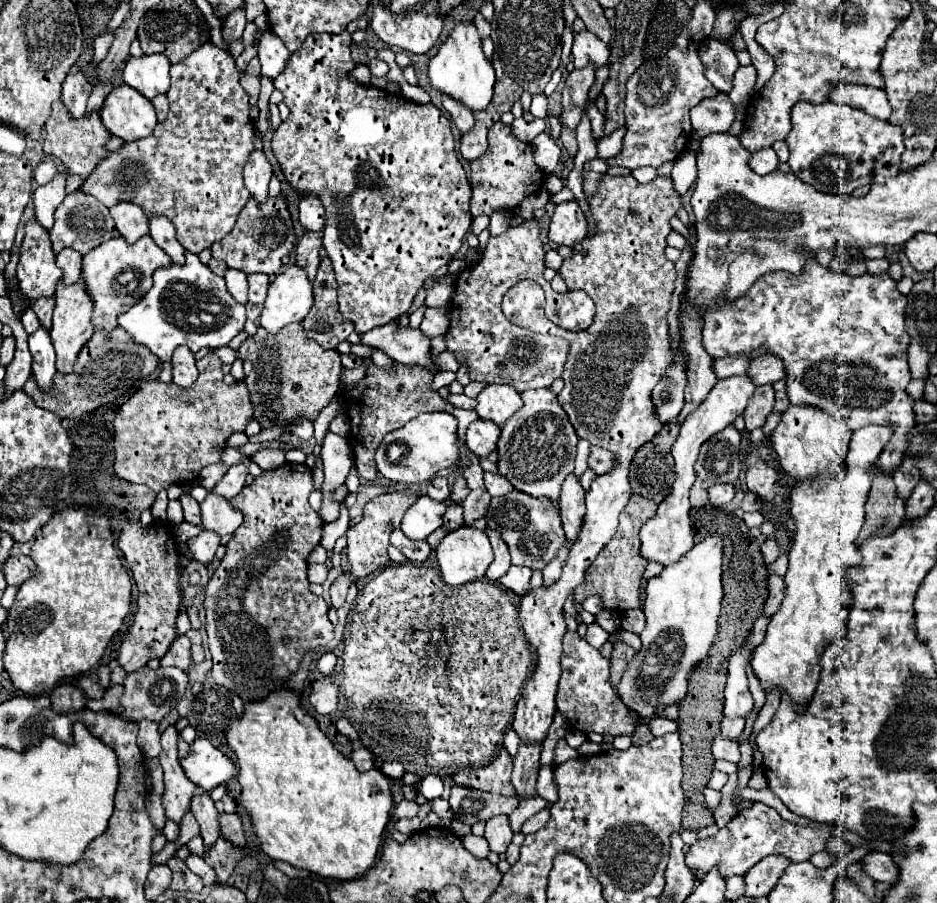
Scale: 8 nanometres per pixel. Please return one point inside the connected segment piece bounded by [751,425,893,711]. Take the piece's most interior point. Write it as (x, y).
(828, 516)

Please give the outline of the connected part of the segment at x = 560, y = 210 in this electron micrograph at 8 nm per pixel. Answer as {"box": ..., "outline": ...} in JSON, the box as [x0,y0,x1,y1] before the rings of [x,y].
{"box":[549,201,587,249],"outline":[[[577,201],[557,205],[551,215],[549,239],[557,245],[567,245],[573,249],[585,237],[587,237],[587,221]]]}

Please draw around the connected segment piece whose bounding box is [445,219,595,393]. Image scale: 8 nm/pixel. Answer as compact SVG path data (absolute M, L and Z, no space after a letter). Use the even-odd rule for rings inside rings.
M531 219L521 223L519 227L509 227L499 237L491 237L483 253L483 261L479 265L465 269L457 277L451 327L445 335L445 341L447 349L455 353L459 363L469 365L469 375L473 381L503 383L523 393L527 389L549 387L553 379L561 377L569 347L565 339L553 335L535 335L527 329L515 327L505 319L501 311L503 295L521 279L533 279L543 287L549 303L547 317L555 325L561 325L563 329L571 331L581 331L589 327L589 323L593 323L595 307L593 301L583 295L583 291L569 291L565 295L559 295L545 281L543 277L545 251L539 239L539 231L541 229L537 219Z

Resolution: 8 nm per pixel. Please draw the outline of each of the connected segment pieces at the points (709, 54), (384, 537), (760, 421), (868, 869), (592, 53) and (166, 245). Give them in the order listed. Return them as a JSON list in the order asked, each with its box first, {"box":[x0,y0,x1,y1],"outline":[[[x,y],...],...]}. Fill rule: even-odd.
[{"box":[701,39,739,94],"outline":[[[707,39],[701,45],[701,61],[705,63],[705,75],[719,92],[729,94],[733,86],[733,76],[739,69],[739,61],[731,47]]]},{"box":[330,491,419,608],"outline":[[[391,491],[385,495],[379,495],[375,499],[371,499],[365,505],[363,511],[363,519],[361,523],[353,525],[347,529],[345,537],[347,537],[347,557],[349,557],[349,573],[343,573],[341,577],[337,577],[330,587],[330,600],[335,608],[341,607],[345,602],[347,589],[353,581],[371,575],[373,571],[377,571],[379,567],[389,563],[387,557],[387,547],[389,547],[389,533],[393,529],[397,529],[401,525],[401,519],[405,515],[405,511],[419,499],[419,493],[405,493],[405,491]]]},{"box":[743,385,773,431],"outline":[[[761,385],[755,389],[753,397],[747,403],[747,409],[743,411],[743,419],[745,419],[745,429],[753,431],[757,427],[765,425],[767,415],[773,411],[773,387],[771,385]]]},{"box":[861,851,897,885],"outline":[[[869,851],[861,859],[861,865],[863,865],[863,871],[875,881],[881,881],[887,885],[893,885],[897,881],[897,867],[893,859],[889,859],[889,855],[883,851]]]},{"box":[573,31,611,71],"outline":[[[581,31],[575,35],[575,41],[573,41],[573,63],[575,63],[575,69],[581,69],[589,63],[593,63],[595,71],[603,65],[611,65],[609,61],[611,57],[611,51],[605,43],[601,43],[601,39],[597,39],[593,33],[589,31]]]},{"box":[149,219,185,265],"outline":[[[149,219],[149,235],[151,239],[171,257],[171,261],[175,265],[183,265],[185,263],[185,249],[177,243],[175,239],[175,231],[173,225],[169,223],[169,219]]]}]

